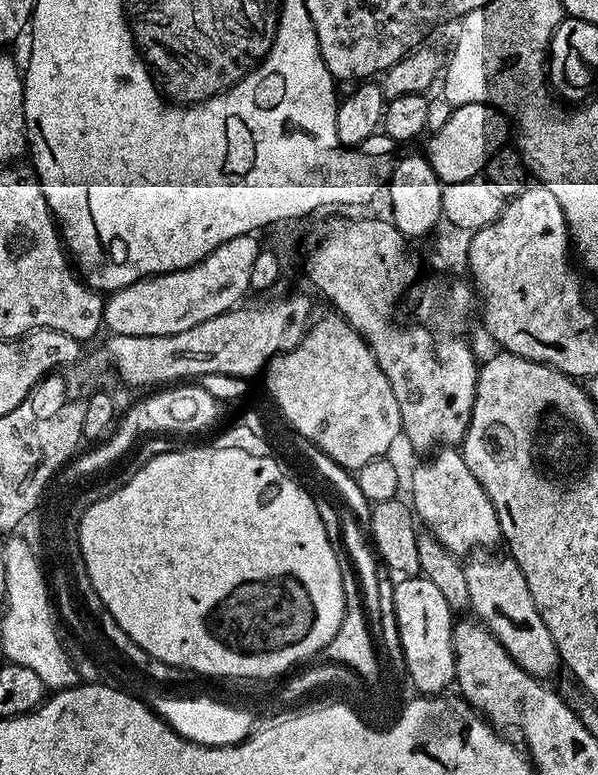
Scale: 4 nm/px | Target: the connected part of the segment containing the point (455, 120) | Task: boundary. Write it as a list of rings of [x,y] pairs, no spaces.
[[[464,102],[453,107],[450,118],[446,118],[446,126],[431,133],[427,140],[426,155],[440,183],[466,182],[481,175],[494,153],[509,143],[510,120],[499,108],[493,108],[490,104]]]

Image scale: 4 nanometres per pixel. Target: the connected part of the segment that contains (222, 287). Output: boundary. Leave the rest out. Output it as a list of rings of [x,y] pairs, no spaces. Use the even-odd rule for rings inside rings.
[[[252,234],[230,238],[230,242],[218,246],[218,250],[214,250],[194,266],[177,272],[147,276],[145,280],[111,293],[104,302],[104,328],[113,336],[173,336],[182,334],[182,330],[190,330],[190,326],[198,326],[218,314],[231,312],[241,303],[240,295],[250,289],[250,270],[262,251],[262,244],[256,239]]]

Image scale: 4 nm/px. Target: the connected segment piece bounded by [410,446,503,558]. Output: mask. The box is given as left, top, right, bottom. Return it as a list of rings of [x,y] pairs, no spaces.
[[[450,446],[442,449],[444,460],[440,460],[440,468],[432,472],[432,478],[428,472],[419,472],[417,469],[411,475],[410,502],[417,519],[422,524],[426,523],[427,531],[458,558],[475,550],[491,549],[496,543],[499,545],[503,536],[492,500],[471,474],[463,455]]]

